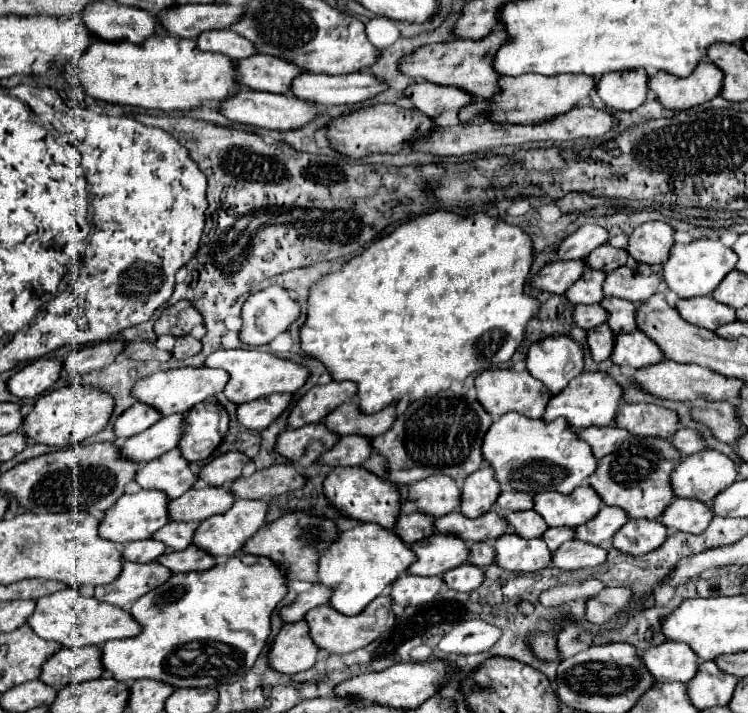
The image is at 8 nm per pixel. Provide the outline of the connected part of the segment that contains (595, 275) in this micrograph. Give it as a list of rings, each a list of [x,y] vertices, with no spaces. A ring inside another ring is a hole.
[[[586,269],[582,273],[582,279],[578,279],[578,283],[574,283],[574,287],[570,287],[570,291],[566,291],[566,299],[570,299],[570,303],[574,303],[574,305],[600,303],[604,299],[604,293],[602,293],[604,277],[606,277],[604,271]]]

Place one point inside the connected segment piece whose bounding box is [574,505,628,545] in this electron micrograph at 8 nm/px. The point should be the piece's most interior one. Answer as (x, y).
(608, 521)

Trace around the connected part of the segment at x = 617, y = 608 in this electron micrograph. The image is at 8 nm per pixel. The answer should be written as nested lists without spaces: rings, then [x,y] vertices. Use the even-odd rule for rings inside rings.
[[[606,587],[596,597],[586,601],[586,615],[584,619],[592,625],[604,625],[614,615],[624,613],[630,605],[632,589],[628,587]]]

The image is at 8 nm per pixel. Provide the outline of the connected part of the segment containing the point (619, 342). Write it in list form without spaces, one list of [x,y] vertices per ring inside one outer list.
[[[634,331],[634,333],[616,335],[610,359],[622,369],[628,369],[628,367],[640,369],[662,361],[664,355],[650,337],[646,337],[642,331]]]

